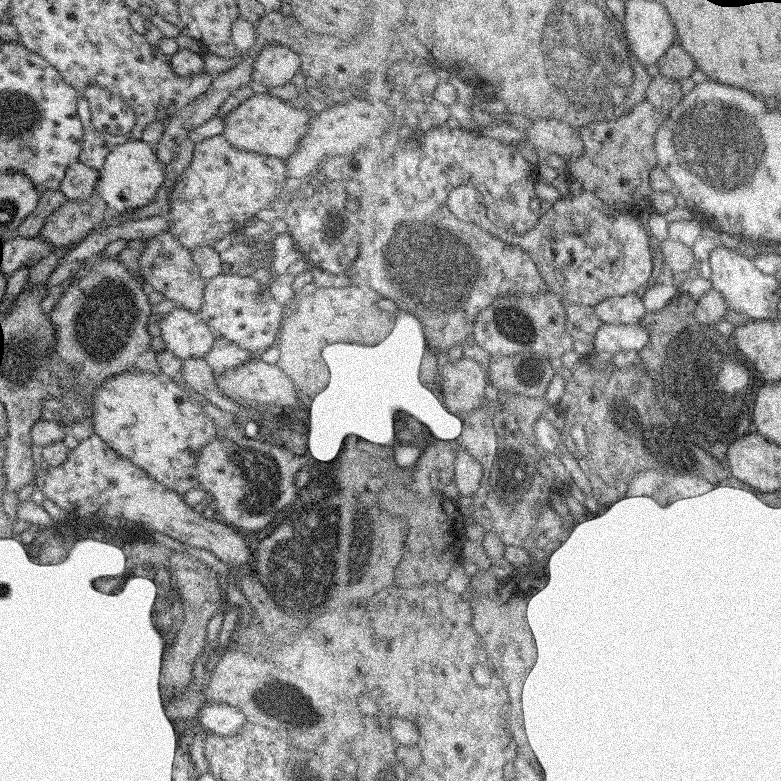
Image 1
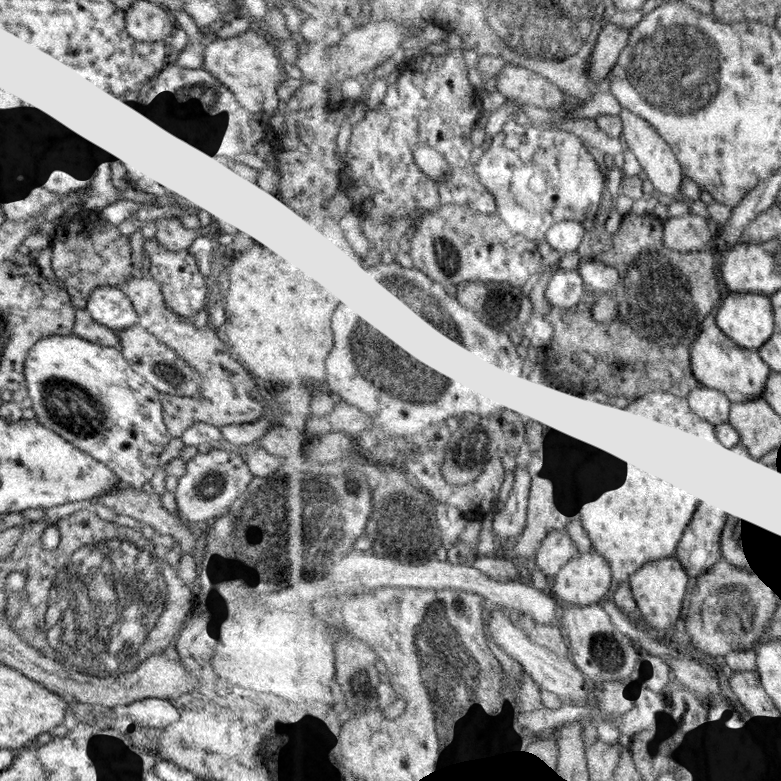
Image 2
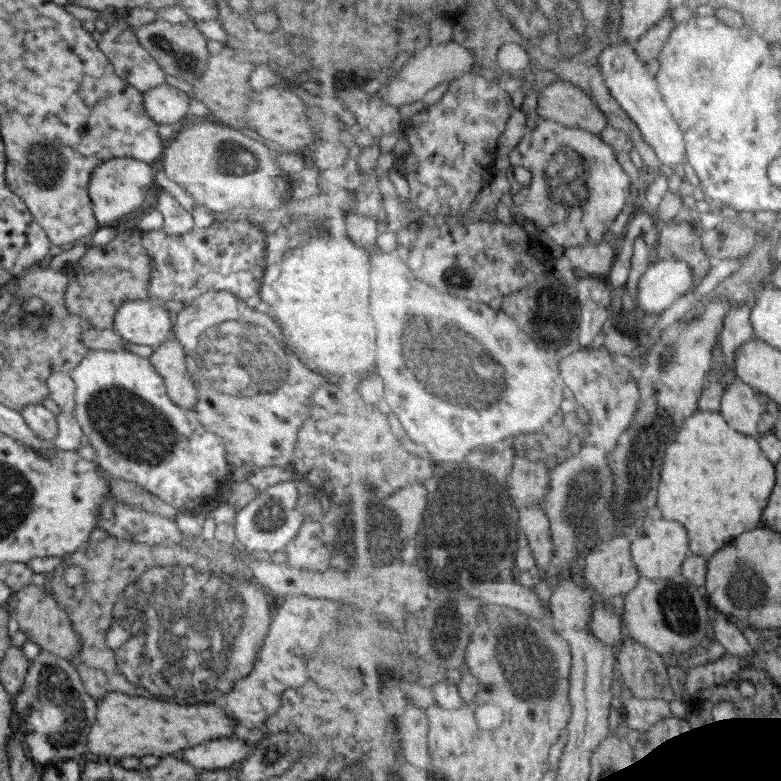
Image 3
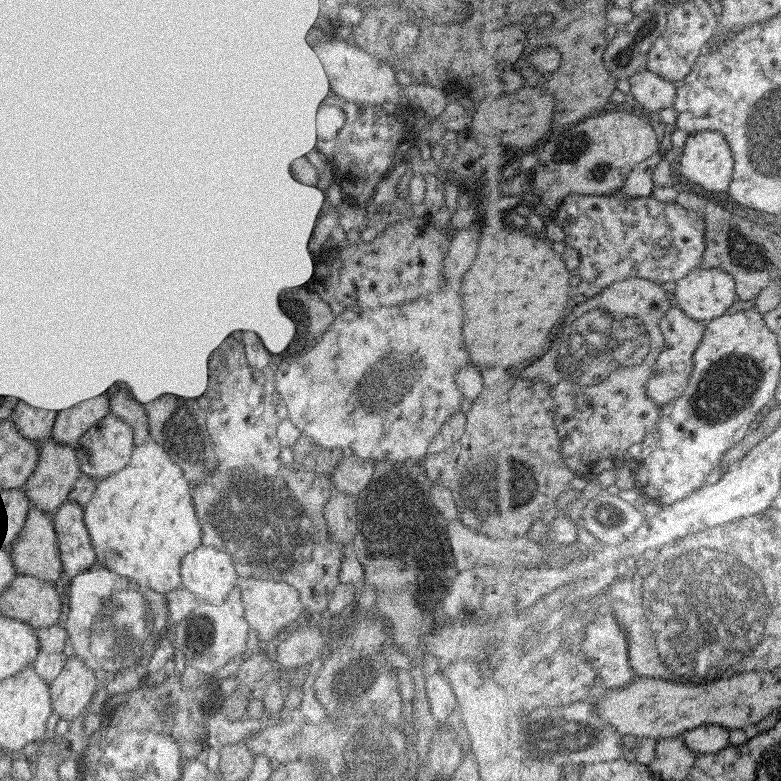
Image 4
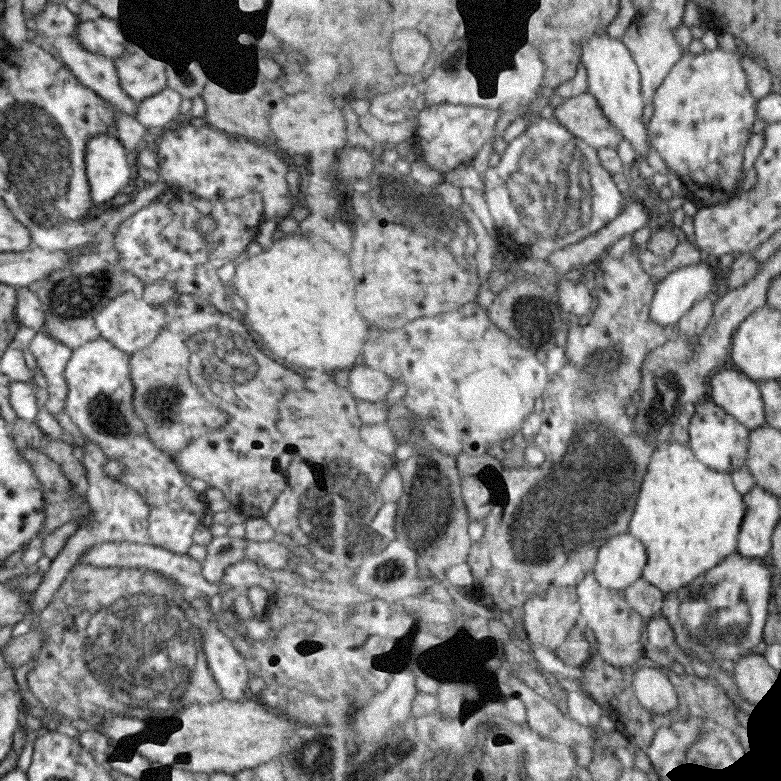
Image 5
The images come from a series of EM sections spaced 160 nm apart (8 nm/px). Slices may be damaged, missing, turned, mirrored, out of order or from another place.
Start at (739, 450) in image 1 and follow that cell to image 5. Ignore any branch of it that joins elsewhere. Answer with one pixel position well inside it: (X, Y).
(742, 396)

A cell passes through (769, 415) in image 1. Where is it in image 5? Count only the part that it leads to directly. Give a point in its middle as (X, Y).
(765, 348)

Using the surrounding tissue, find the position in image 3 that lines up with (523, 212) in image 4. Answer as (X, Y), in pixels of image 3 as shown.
(309, 218)

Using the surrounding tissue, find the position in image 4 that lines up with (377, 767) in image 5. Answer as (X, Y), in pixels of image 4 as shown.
(474, 742)

